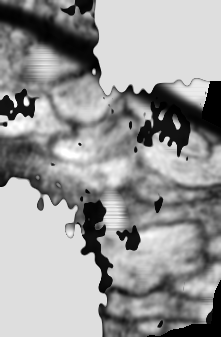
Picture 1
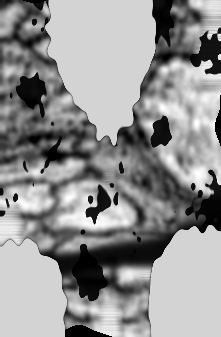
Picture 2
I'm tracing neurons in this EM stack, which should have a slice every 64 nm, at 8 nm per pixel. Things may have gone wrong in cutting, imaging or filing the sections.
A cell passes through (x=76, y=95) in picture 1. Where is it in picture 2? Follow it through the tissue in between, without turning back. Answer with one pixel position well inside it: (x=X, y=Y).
(x=34, y=200)

